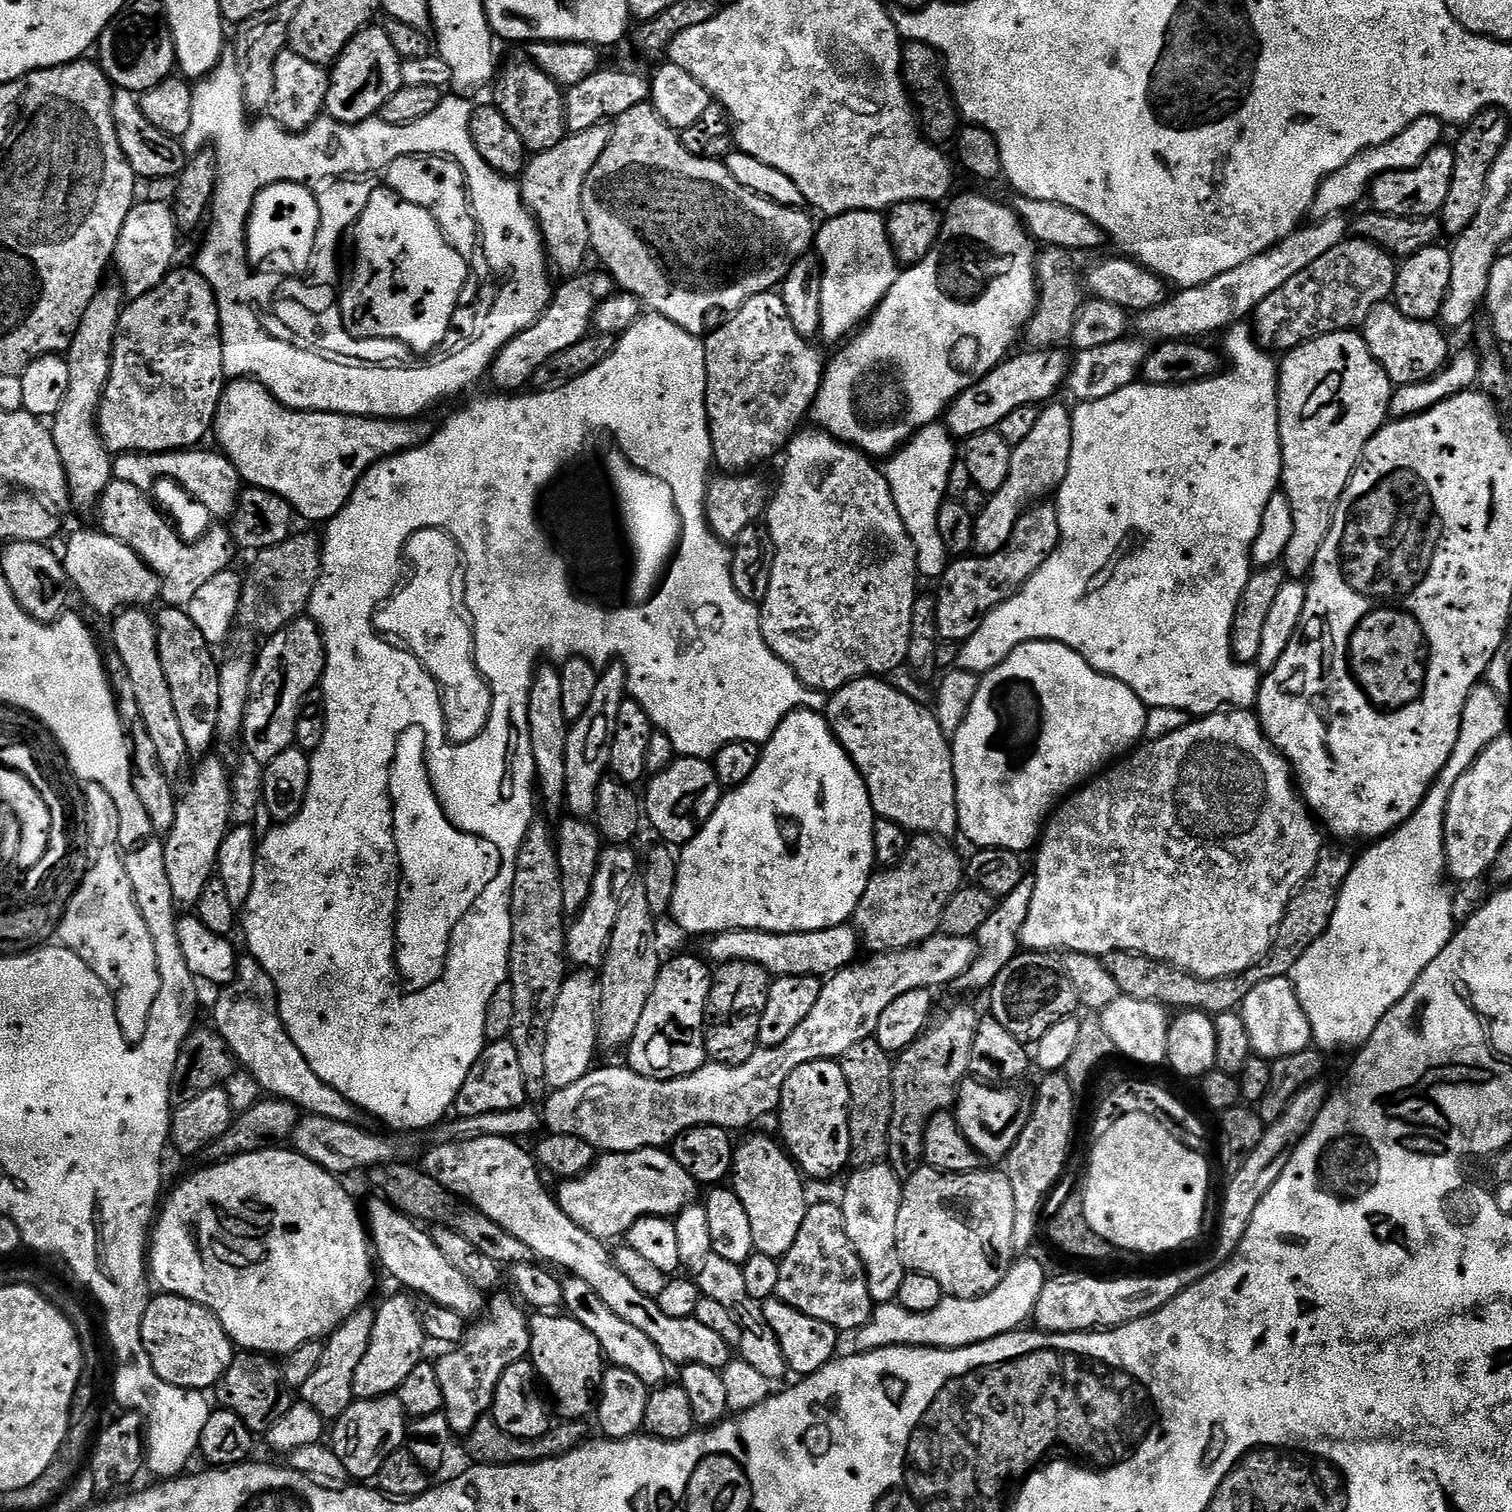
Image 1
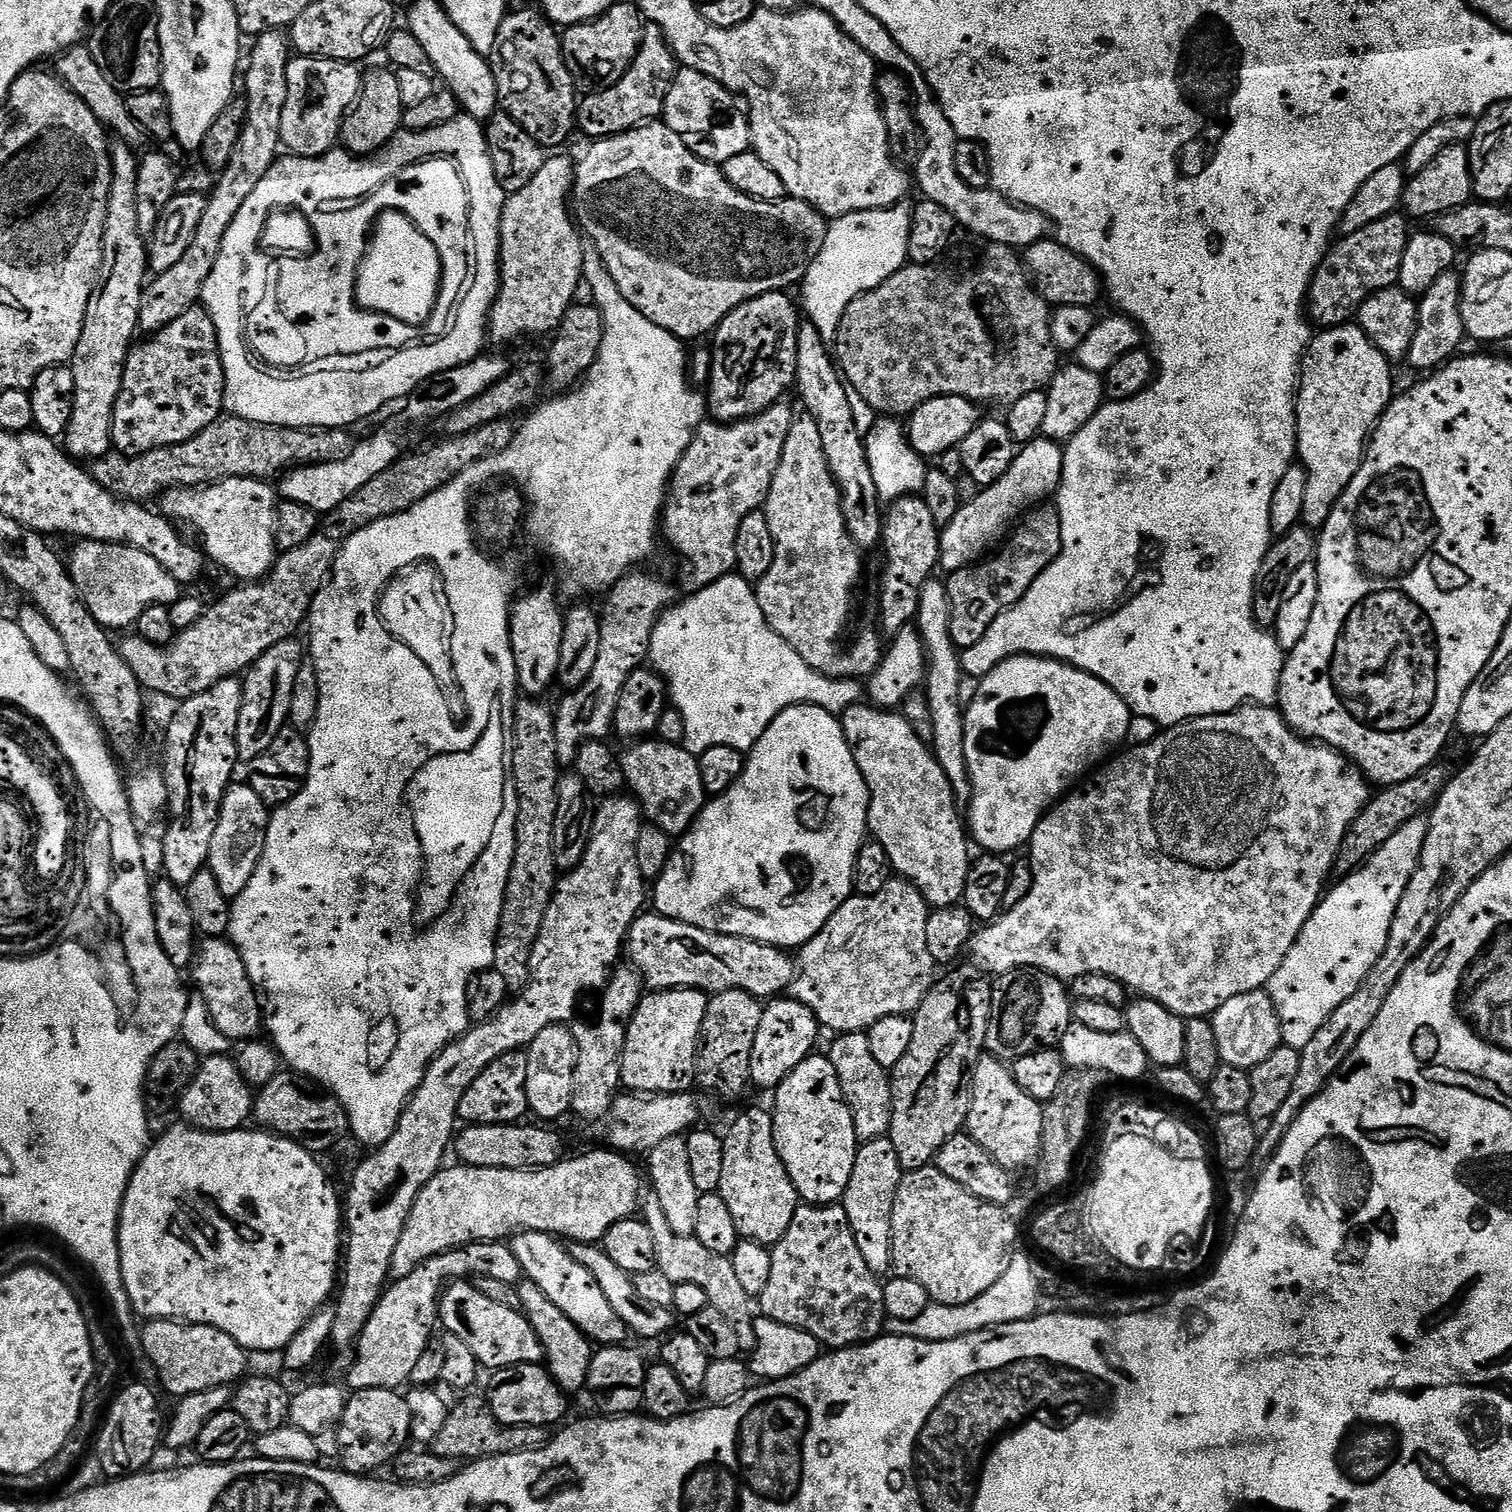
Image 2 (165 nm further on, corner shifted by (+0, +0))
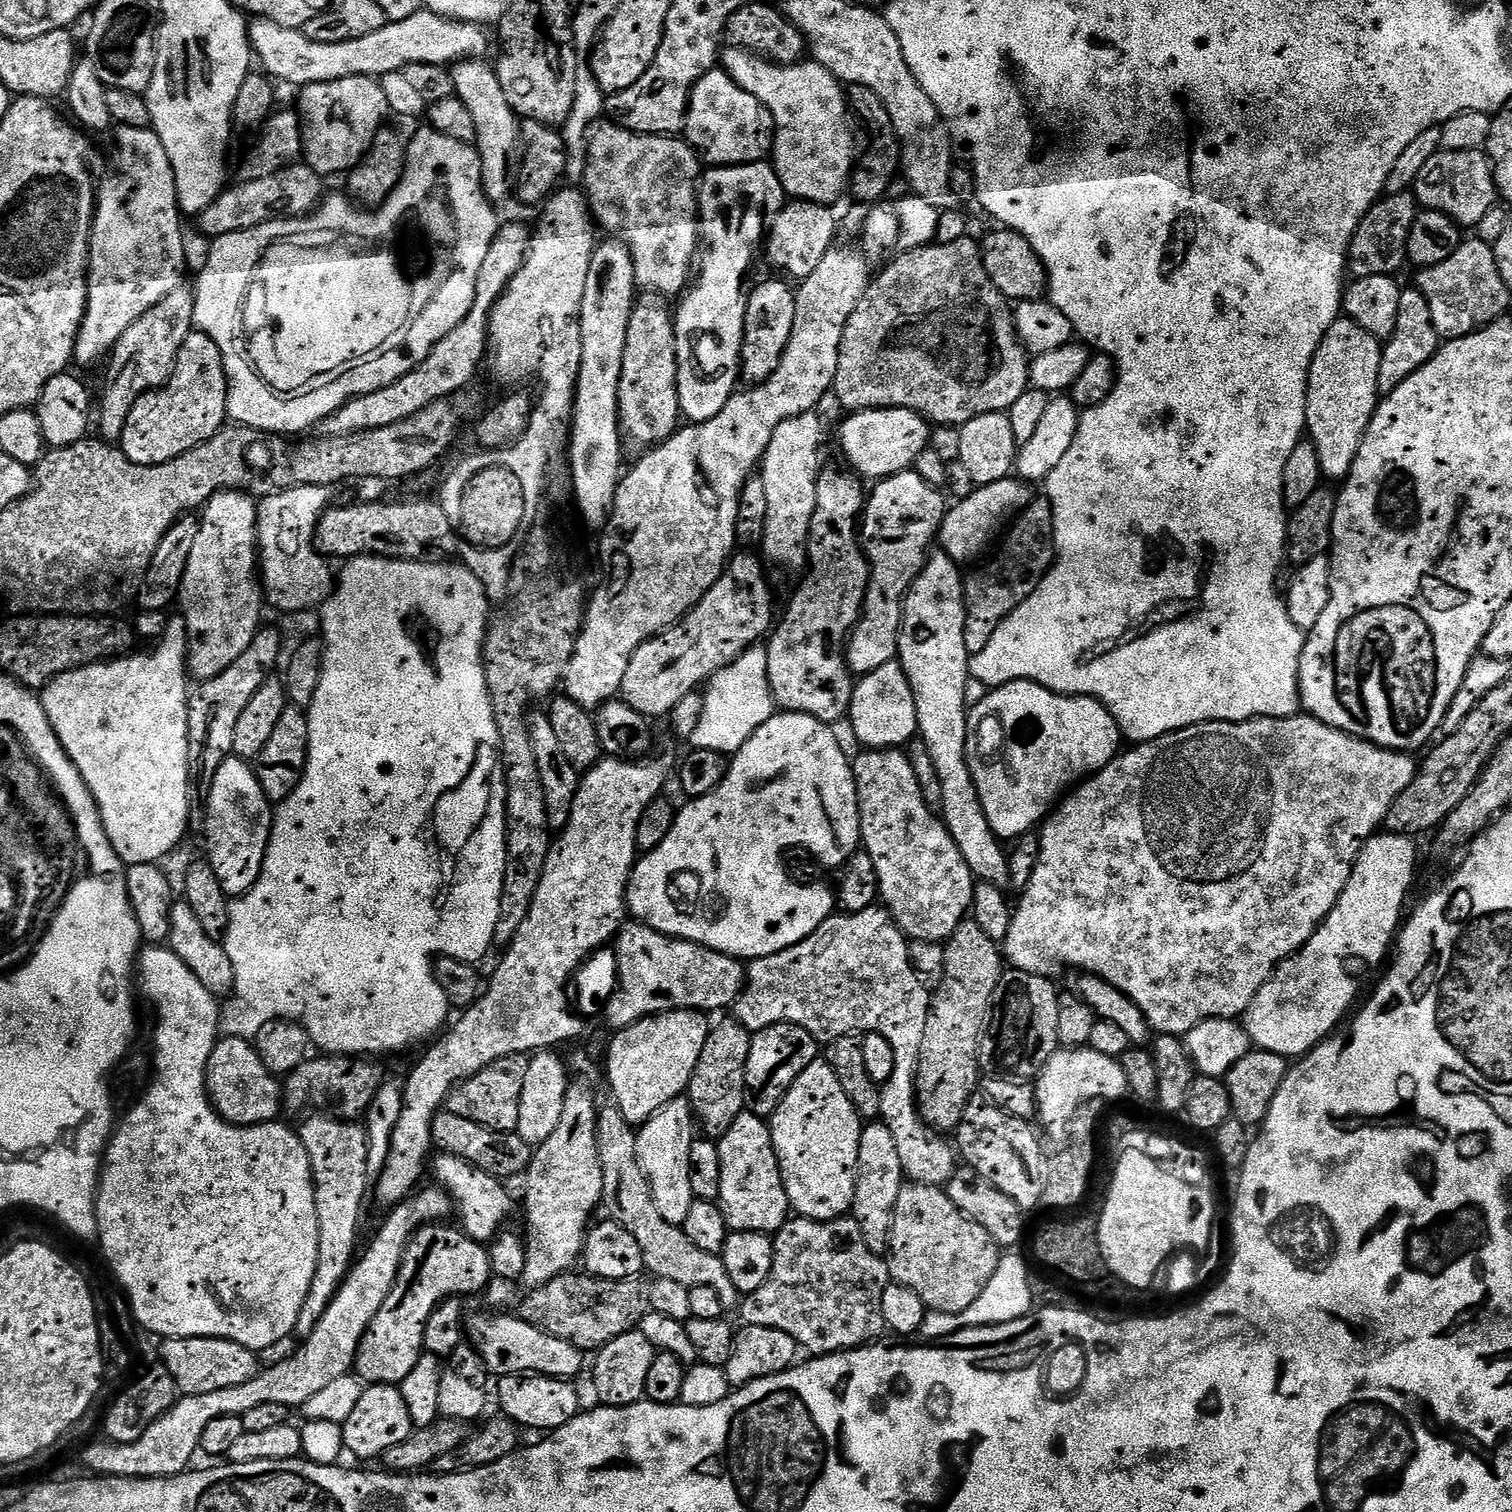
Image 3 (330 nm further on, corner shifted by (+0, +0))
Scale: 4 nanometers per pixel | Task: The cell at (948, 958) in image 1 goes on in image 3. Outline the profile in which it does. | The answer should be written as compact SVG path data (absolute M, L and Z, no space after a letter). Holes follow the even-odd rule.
M1307 714L1256 716L1242 722L1215 720L1171 732L1157 740L1147 740L1145 744L1129 749L1129 752L1124 750L1117 754L1103 770L1087 777L1075 789L1077 792L1072 797L1069 795L1043 821L1038 832L1040 861L1032 883L1023 889L1020 905L1015 905L1008 937L1002 942L1002 952L1007 963L1021 972L1051 977L1056 964L1069 964L1072 968L1080 968L1076 970L1100 976L1135 1002L1148 1019L1148 1027L1153 1033L1183 1038L1203 1020L1243 1017L1254 994L1262 990L1281 962L1297 955L1308 943L1330 910L1334 910L1364 843L1377 835L1388 817L1390 806L1394 806L1394 798L1414 782L1418 760L1407 752L1379 748L1368 740L1339 732Z

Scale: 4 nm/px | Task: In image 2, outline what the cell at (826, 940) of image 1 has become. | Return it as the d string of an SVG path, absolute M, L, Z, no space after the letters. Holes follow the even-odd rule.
M641 914L628 929L626 952L632 955L631 963L640 973L645 985L652 990L670 988L697 988L705 994L726 990L742 990L757 998L776 998L787 993L798 975L798 964L783 948L775 948L762 942L754 942L737 936L723 936L698 926L690 926L681 920L671 920L659 914Z

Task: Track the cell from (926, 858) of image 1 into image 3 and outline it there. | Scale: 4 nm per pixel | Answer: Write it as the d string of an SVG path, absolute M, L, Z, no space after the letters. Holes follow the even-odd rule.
M873 906L861 912L833 914L802 942L747 965L744 988L734 1005L734 1016L745 1030L753 1034L766 1030L771 1024L793 1024L802 1026L802 1030L809 1032L818 1042L831 1042L853 1034L882 1034L882 1038L886 1038L894 1050L894 1074L890 1074L890 1078L880 1088L879 1119L894 1137L894 1147L898 1149L905 1177L917 1184L944 1186L956 1173L958 1152L949 1141L949 1145L944 1141L947 1139L943 1135L925 1124L916 1108L916 1071L932 996L929 985L914 970L909 943L904 931L883 907Z

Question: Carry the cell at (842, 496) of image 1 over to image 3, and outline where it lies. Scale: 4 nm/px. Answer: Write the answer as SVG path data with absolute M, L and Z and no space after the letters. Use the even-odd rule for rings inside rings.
M815 411L803 412L801 416L795 416L782 422L782 426L778 426L778 430L774 430L774 438L770 438L770 446L766 450L762 467L758 472L762 482L766 482L766 534L762 552L769 561L772 559L780 568L803 569L808 563L810 518L814 518L816 487L822 471L820 447L824 444L824 424L816 415Z

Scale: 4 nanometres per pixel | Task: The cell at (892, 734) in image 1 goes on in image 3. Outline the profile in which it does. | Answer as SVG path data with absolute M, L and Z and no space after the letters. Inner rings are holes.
M882 748L861 753L852 760L856 793L860 799L860 838L863 851L874 858L874 870L878 870L879 899L909 941L946 942L972 907L974 877L970 866L966 866L966 858L962 858L962 850L958 850L954 838L950 838L943 819L923 800L922 788L907 751Z

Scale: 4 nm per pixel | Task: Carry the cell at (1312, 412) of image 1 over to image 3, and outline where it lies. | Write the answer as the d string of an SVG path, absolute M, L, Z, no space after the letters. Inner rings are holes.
M1335 320L1322 338L1308 371L1306 425L1310 443L1316 448L1320 471L1337 482L1348 479L1366 430L1378 403L1378 366L1381 341L1374 339L1353 320Z

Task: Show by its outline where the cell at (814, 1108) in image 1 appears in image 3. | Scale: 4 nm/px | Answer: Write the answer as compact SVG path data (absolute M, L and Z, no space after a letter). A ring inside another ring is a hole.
M824 1058L810 1062L810 1066L806 1066L806 1070L798 1074L790 1090L772 1113L770 1127L791 1211L806 1220L838 1220L847 1217L852 1210L856 1189L862 1117L843 1090L839 1076L834 1074Z

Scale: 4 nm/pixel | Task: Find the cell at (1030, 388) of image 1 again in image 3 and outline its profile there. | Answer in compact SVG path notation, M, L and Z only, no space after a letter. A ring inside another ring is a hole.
M869 408L866 412L854 412L845 417L840 424L840 448L844 451L845 458L848 459L847 467L865 481L879 482L888 476L896 476L899 472L909 471L915 465L917 458L929 447L929 421L919 416L914 410Z

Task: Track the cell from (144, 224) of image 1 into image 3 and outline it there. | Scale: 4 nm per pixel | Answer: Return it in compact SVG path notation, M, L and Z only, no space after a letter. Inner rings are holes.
M303 162L279 168L274 174L266 174L266 178L240 180L233 188L232 185L225 187L219 198L206 211L200 213L200 232L208 236L207 238L215 238L245 232L269 224L271 220L307 218L320 207L326 192L324 184L325 181L320 175Z

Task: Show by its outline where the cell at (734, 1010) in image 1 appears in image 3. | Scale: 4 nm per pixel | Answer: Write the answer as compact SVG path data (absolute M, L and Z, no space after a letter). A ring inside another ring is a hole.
M735 1019L724 1020L713 1027L706 1038L706 1046L702 1046L702 1058L698 1058L698 1066L688 1083L686 1099L692 1106L692 1114L705 1137L719 1138L734 1126L734 1118L738 1118L746 1110L744 1107L744 1087L746 1086L746 1058L750 1058L750 1046L753 1033L745 1030Z

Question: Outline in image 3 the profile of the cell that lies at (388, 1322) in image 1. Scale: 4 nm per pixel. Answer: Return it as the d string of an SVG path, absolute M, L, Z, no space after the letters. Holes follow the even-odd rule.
M437 1222L419 1228L412 1235L398 1278L358 1346L354 1372L365 1385L399 1386L425 1355L426 1322L436 1307L449 1298L465 1298L471 1292L483 1293L493 1279L488 1248L465 1236L459 1227L444 1227L448 1226Z

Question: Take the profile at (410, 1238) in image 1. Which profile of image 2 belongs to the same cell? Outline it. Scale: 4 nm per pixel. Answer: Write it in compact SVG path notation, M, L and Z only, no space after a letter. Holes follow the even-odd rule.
M453 1282L443 1289L438 1320L443 1327L444 1324L448 1327L451 1335L462 1338L462 1342L474 1350L474 1358L485 1369L499 1370L515 1364L538 1364L544 1360L544 1346L523 1312L509 1310L499 1302L490 1302L475 1283Z

